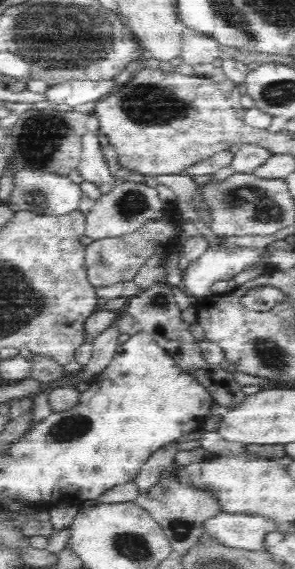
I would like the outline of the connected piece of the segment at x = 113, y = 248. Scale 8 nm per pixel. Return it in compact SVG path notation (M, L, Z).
M172 205L169 212L166 212L161 219L147 222L135 232L93 241L85 247L84 251L86 276L89 283L95 288L131 281L141 264L153 252L163 255L169 254L168 251L171 247L170 236L175 232L179 233L179 228L177 227L180 224L179 213Z

